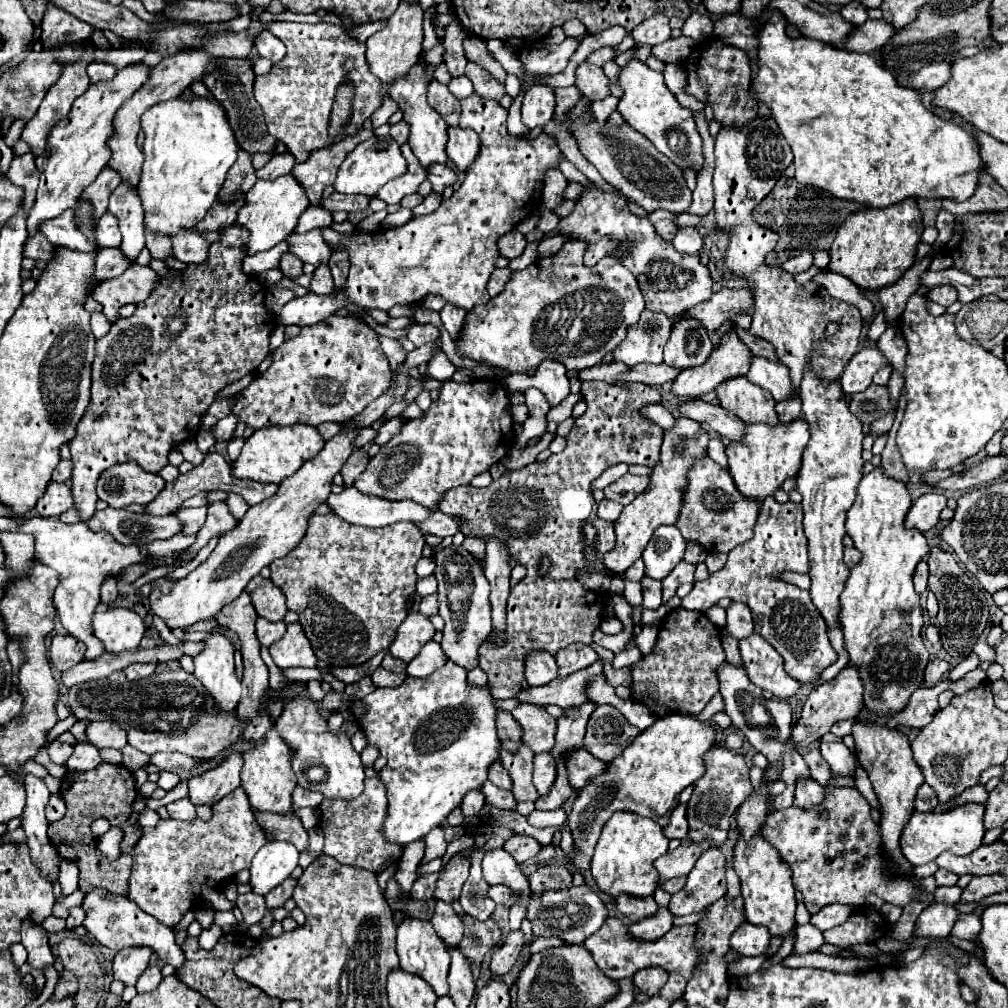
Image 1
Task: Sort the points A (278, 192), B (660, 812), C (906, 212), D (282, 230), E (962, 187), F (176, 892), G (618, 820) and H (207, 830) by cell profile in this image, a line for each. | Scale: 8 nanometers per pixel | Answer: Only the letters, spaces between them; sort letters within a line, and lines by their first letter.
A D
B
C
E
F H
G

